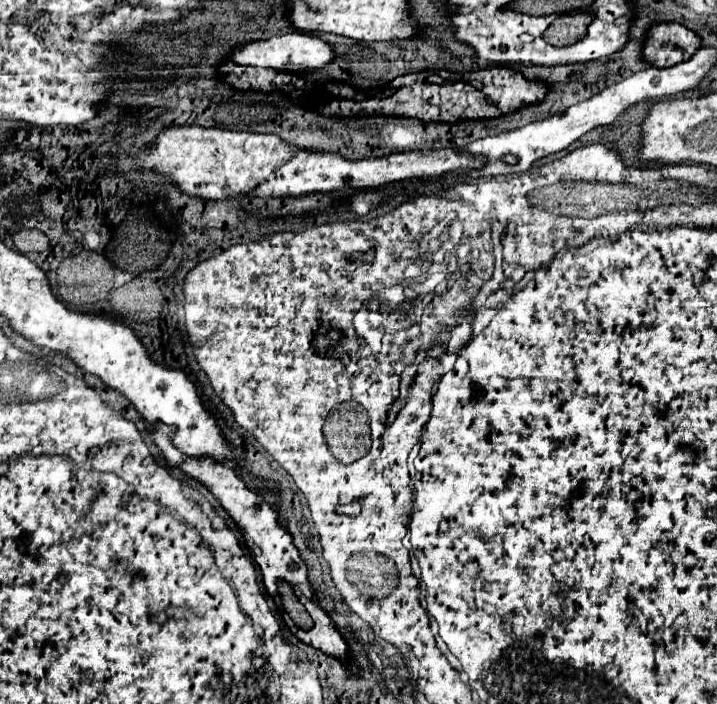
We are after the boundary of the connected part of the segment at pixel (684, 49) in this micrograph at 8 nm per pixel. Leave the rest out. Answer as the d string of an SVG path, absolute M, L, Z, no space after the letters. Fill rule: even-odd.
M657 23L651 27L643 57L655 67L673 67L691 59L701 49L701 37L679 23Z

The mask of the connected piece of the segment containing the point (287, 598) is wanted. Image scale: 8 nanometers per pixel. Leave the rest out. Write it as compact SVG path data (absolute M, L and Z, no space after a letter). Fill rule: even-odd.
M281 585L279 593L281 593L283 607L285 607L285 611L289 613L289 617L295 621L295 625L301 627L301 629L311 629L313 621L311 621L309 613L303 609L303 605L297 601L297 597L293 595L293 591L291 591L287 585Z

